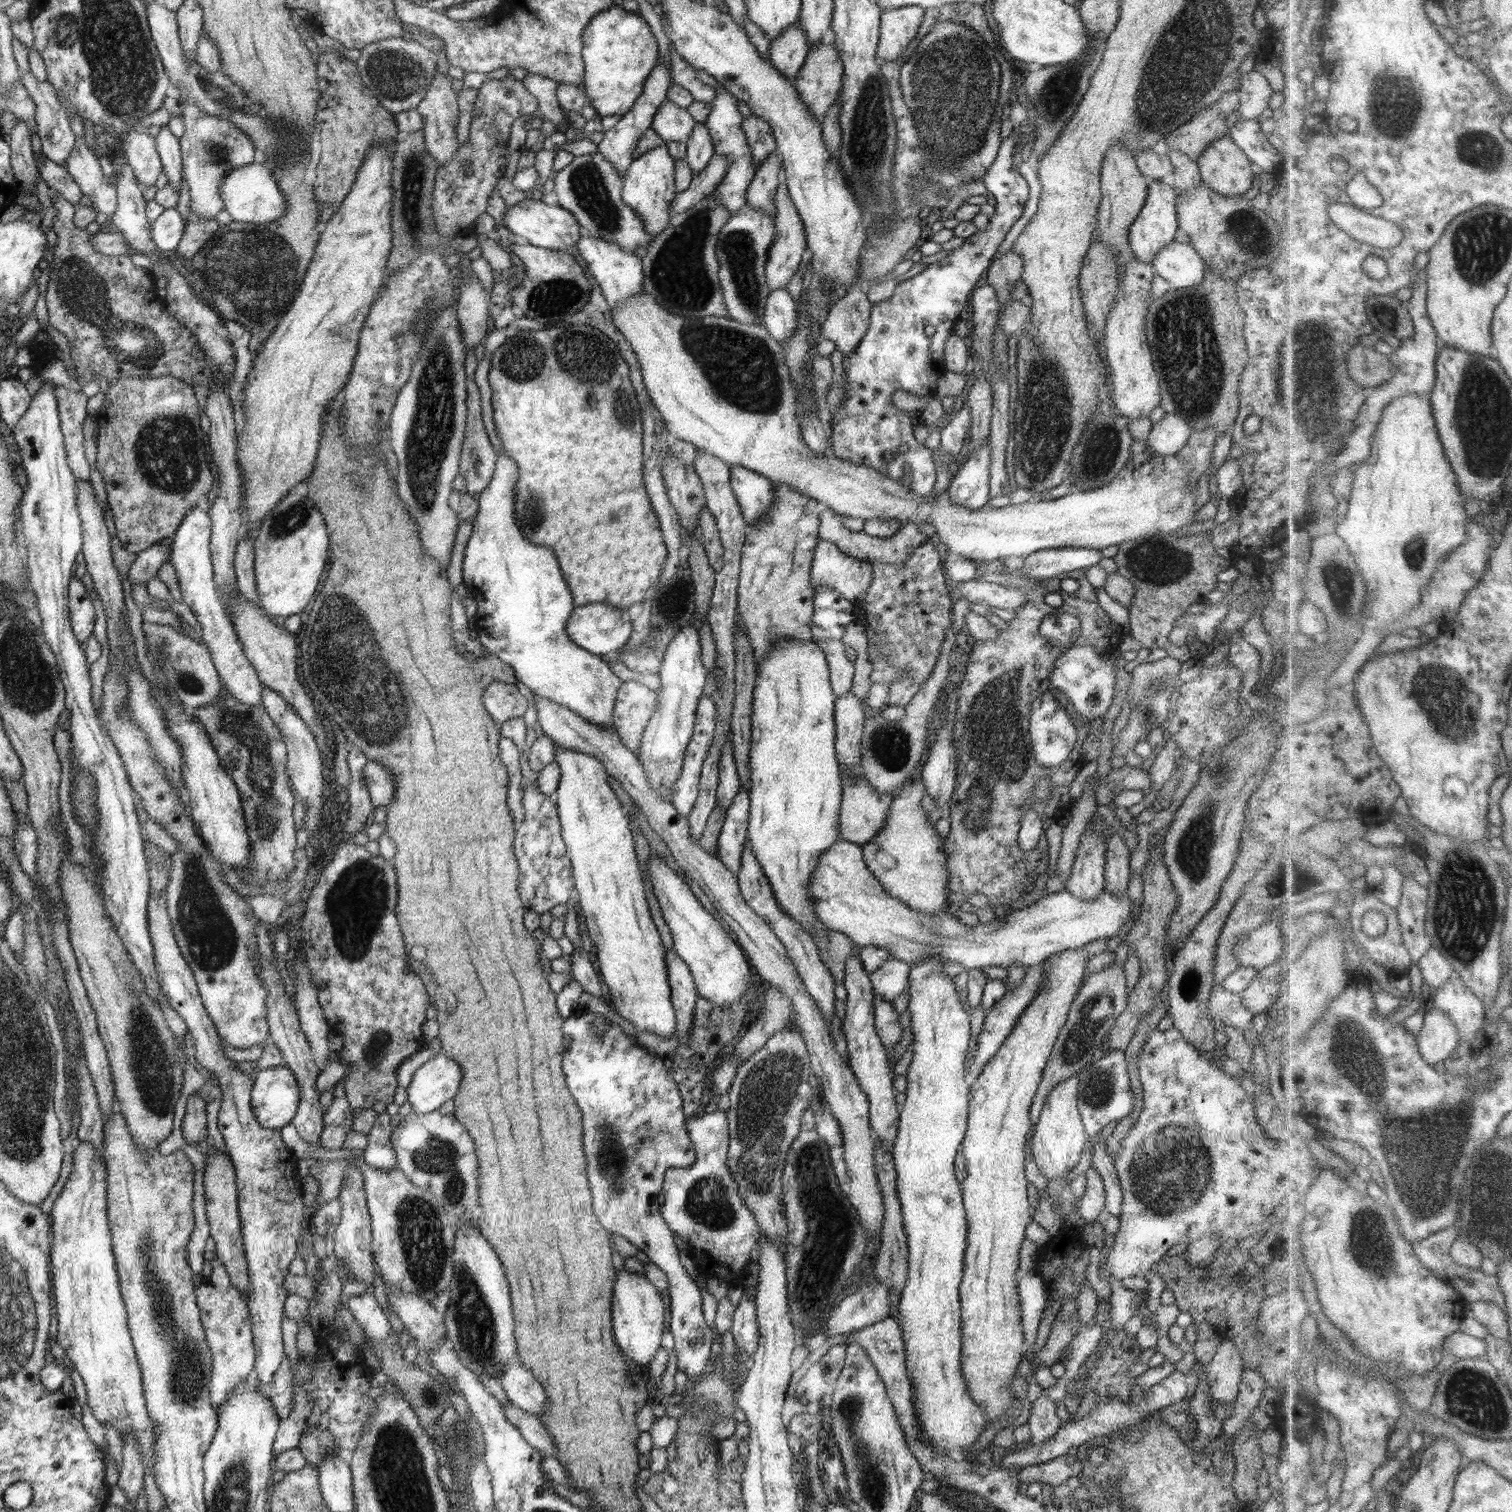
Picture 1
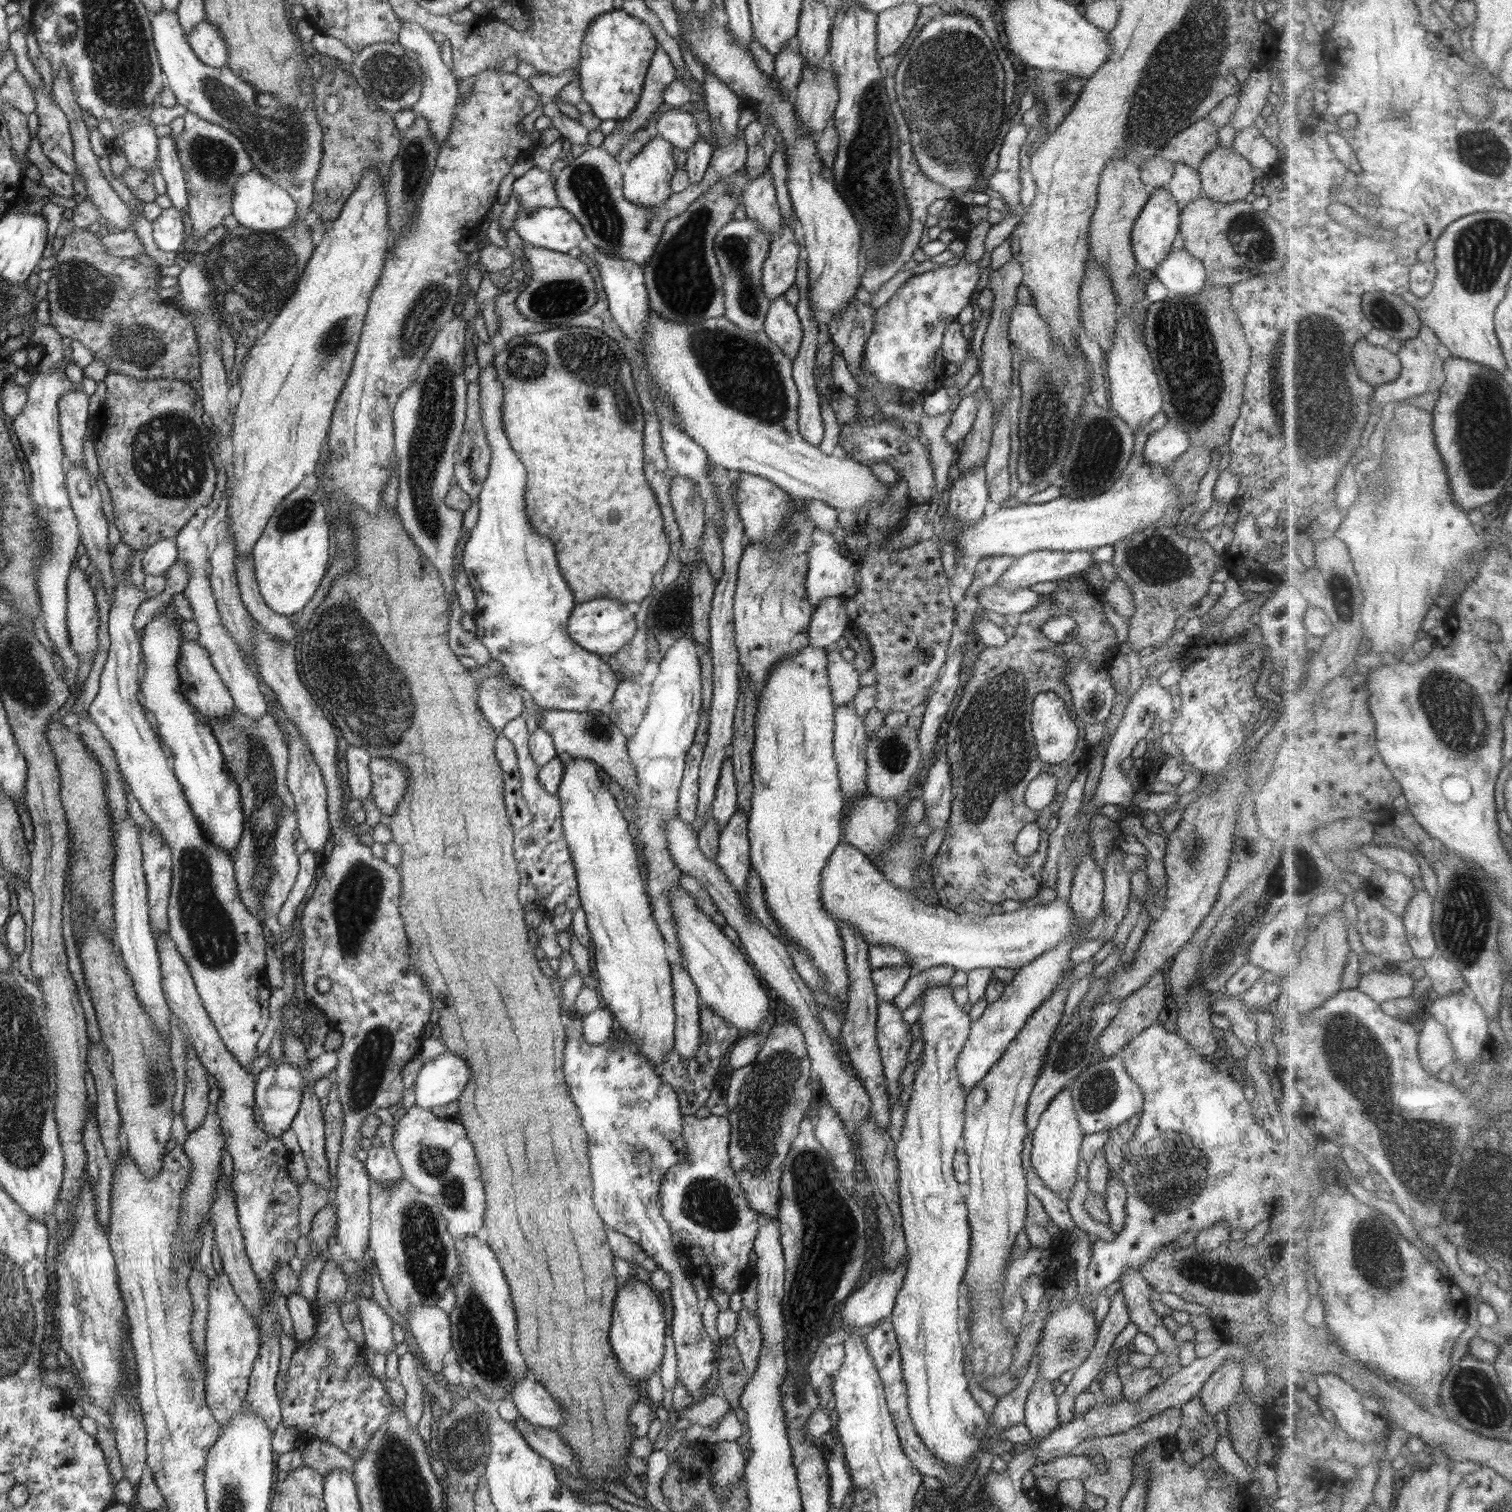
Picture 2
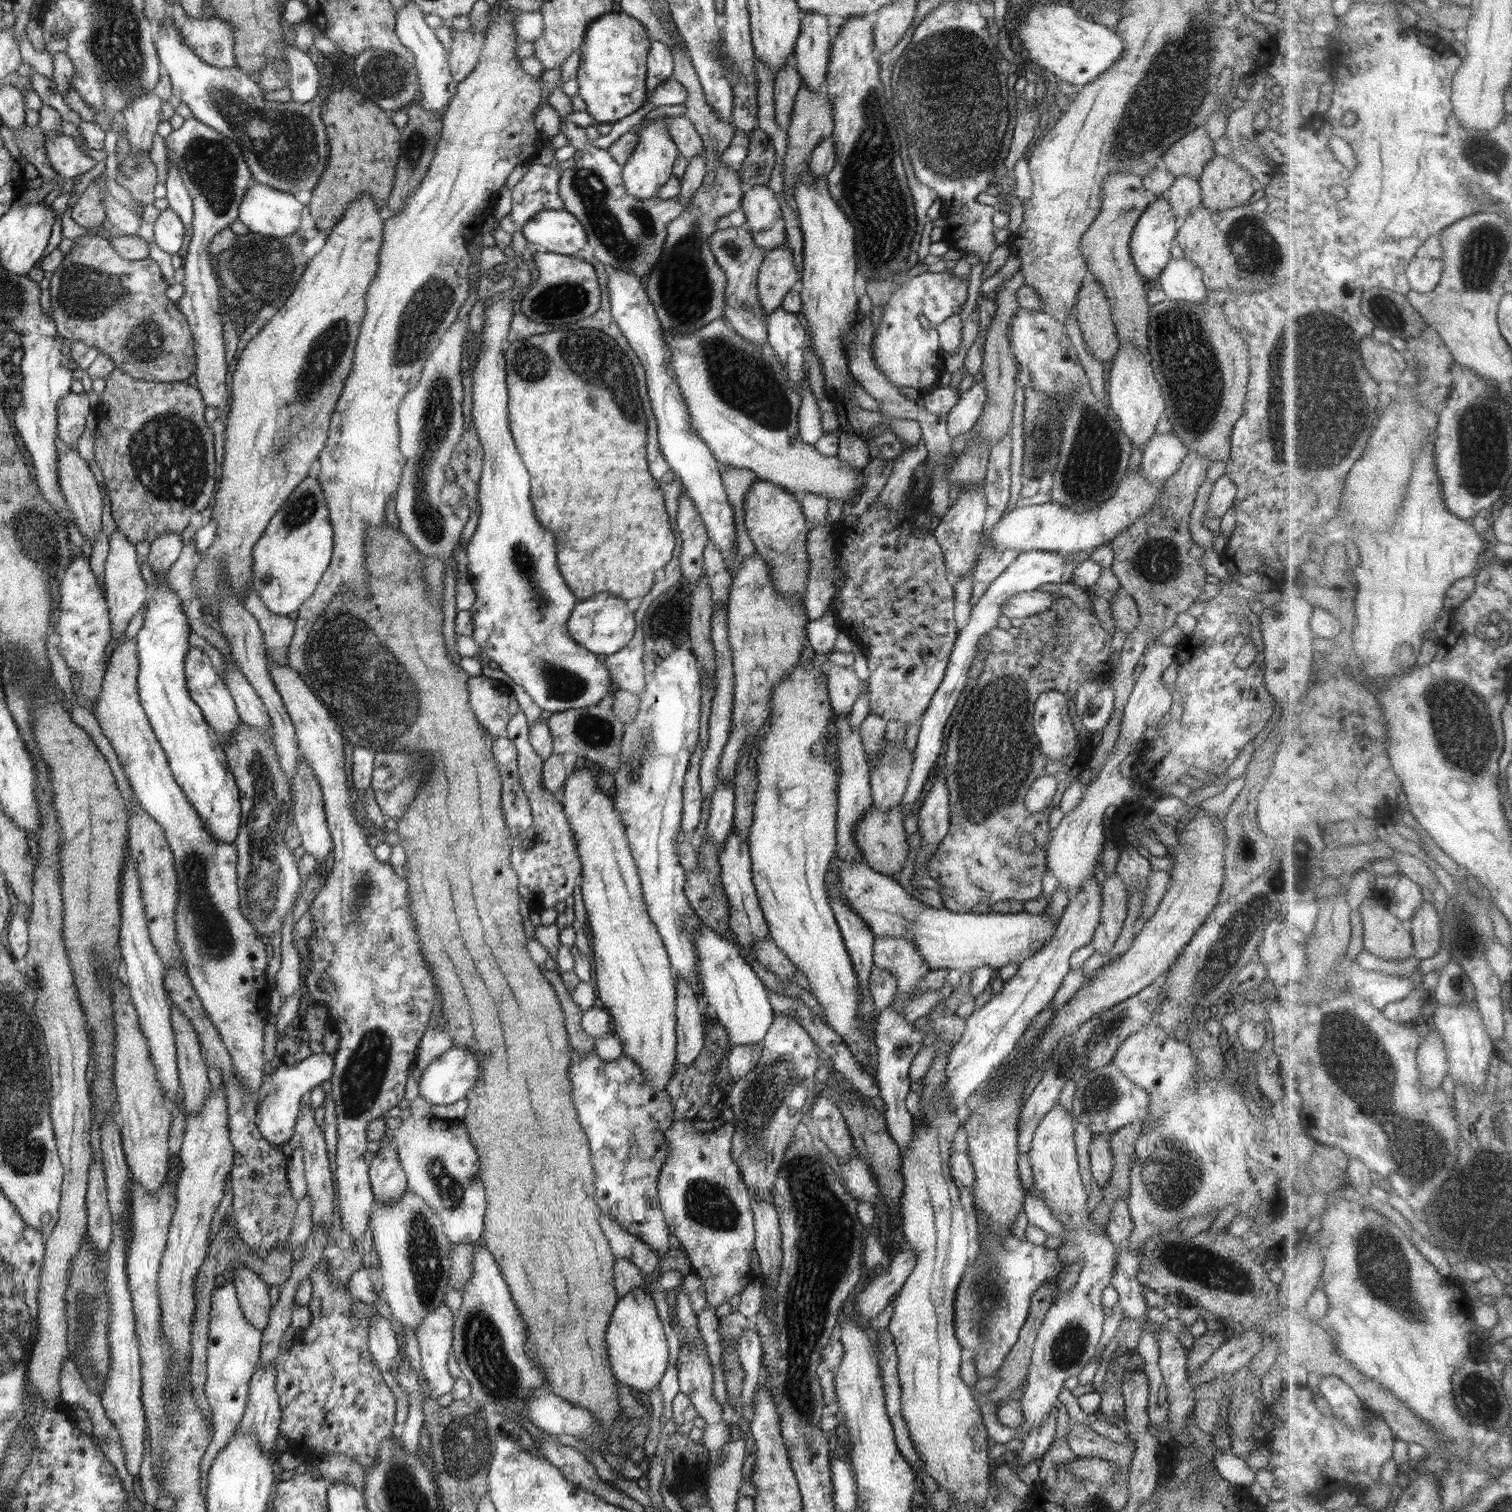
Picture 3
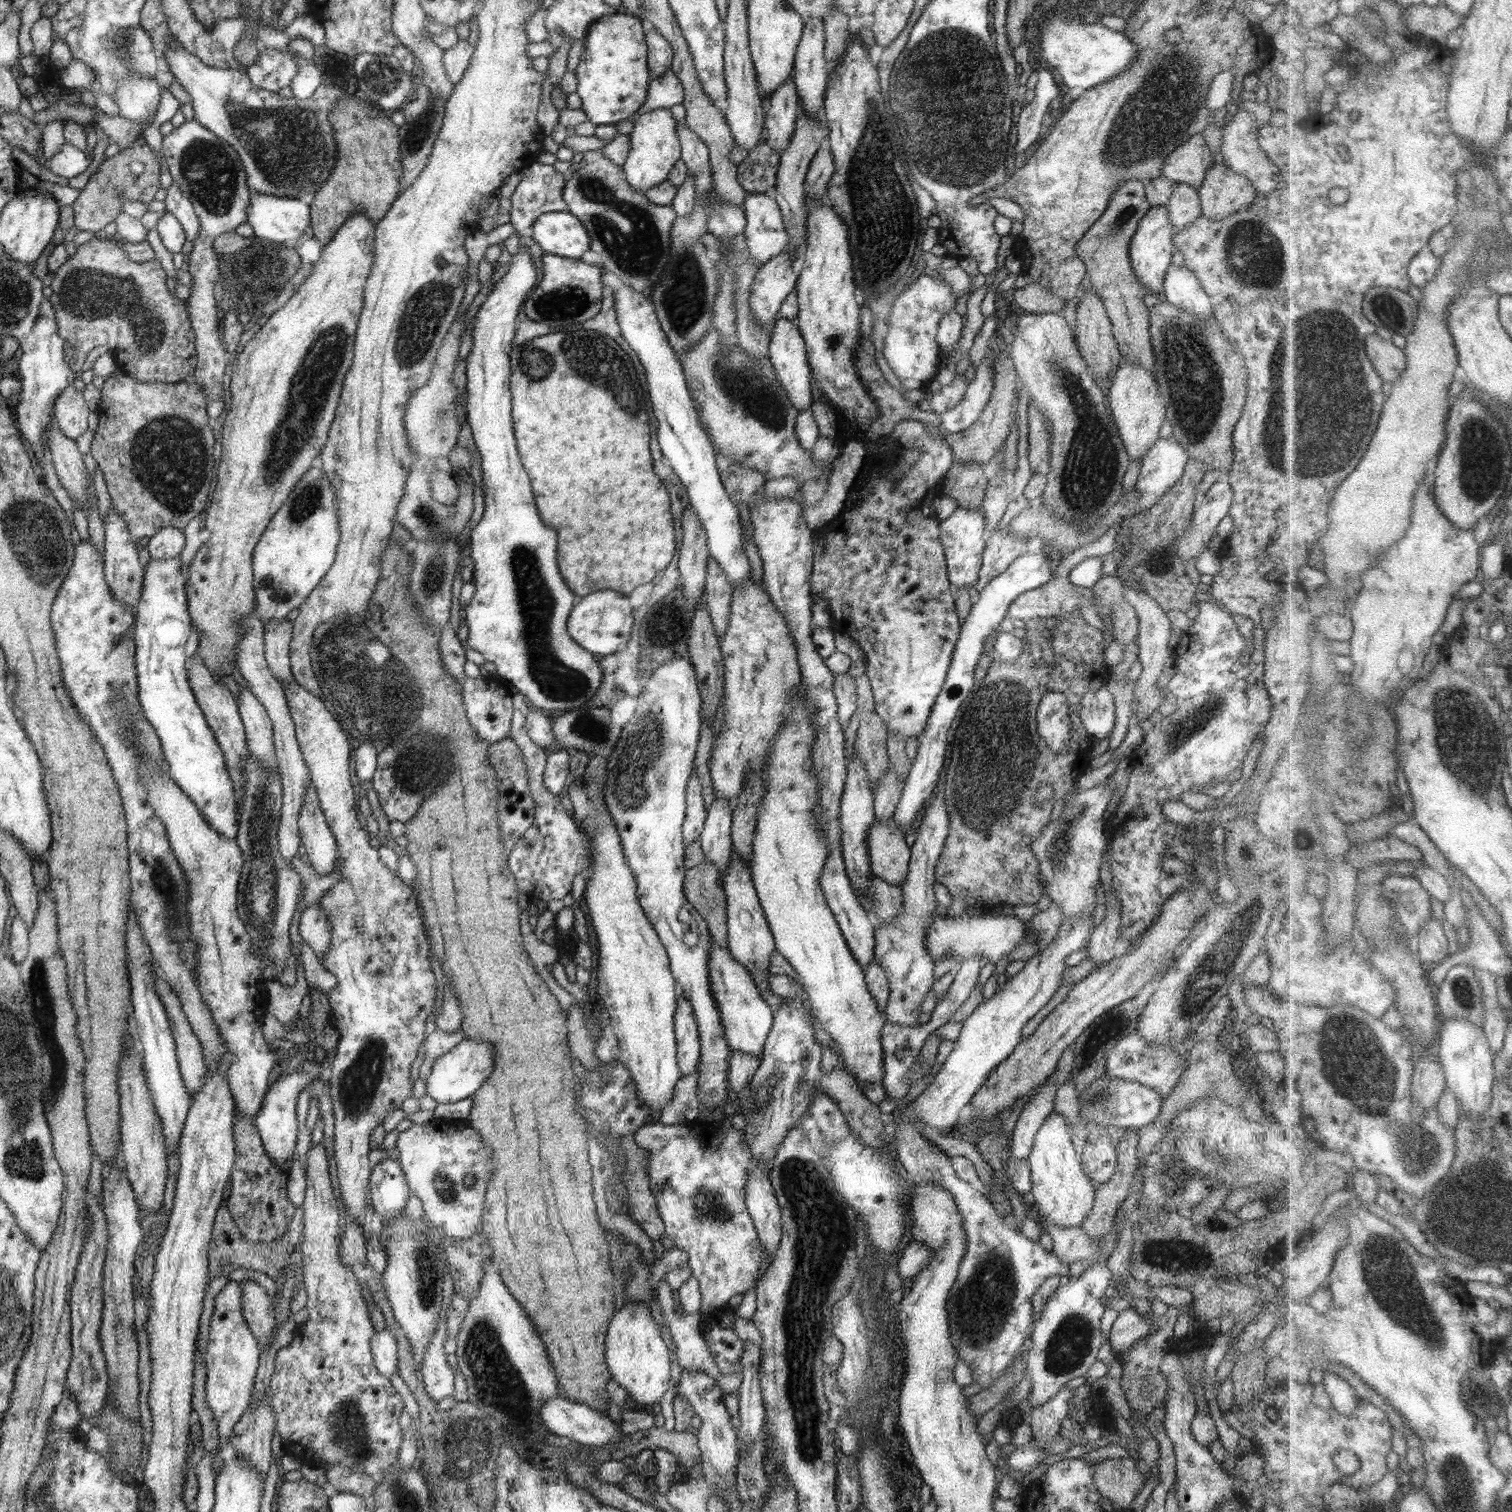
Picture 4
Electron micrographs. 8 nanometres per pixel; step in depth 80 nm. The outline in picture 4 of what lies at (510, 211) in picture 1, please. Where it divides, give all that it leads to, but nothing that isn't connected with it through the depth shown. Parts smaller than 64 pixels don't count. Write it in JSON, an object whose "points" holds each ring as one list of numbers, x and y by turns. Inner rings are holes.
{"points":[[568,211,538,216,532,225,531,237,544,252,570,259,580,259,586,250,591,249,587,228]]}

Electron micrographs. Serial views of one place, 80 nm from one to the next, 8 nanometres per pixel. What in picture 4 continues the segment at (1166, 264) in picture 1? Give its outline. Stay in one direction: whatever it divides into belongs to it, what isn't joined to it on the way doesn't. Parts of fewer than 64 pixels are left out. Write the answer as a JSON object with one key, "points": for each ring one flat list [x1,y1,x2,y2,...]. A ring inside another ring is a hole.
{"points":[[1170,265,1163,280,1161,295,1164,296,1163,300,1171,302,1182,312,1195,314,1197,318,1207,319,1214,313,1209,294,1186,265]]}

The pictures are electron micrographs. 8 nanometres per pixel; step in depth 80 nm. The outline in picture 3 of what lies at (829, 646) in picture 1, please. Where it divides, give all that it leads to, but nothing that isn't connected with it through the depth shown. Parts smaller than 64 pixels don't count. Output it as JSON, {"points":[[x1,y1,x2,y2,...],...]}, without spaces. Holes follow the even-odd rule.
{"points":[[829,661,824,666,824,672,833,714,850,716,852,705,861,696,861,681,854,668]]}

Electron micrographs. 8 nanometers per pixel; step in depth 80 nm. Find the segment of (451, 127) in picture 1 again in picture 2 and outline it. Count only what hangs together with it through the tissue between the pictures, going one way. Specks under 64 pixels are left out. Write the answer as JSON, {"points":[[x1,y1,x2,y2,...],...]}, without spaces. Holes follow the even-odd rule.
{"points":[[401,21,402,28,400,31,400,39,398,43,406,48,406,50,418,57,418,64,422,67,424,78,424,90,421,92,421,99,412,108,417,115,424,116,429,120,430,129,432,129,433,139,437,140,437,144,442,145,449,137,452,126,452,119,458,105,458,80,453,72,444,64,441,58,440,46,432,38,432,34,426,29,422,29,420,22]]}

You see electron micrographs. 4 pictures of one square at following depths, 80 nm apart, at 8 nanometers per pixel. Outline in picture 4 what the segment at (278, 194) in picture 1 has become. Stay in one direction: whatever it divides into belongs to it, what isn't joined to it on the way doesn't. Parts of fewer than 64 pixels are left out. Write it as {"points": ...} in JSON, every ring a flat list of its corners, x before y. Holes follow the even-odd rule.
{"points":[[252,193,248,206,248,223,256,237,268,242,288,244,310,231,311,204,300,199,273,194]]}

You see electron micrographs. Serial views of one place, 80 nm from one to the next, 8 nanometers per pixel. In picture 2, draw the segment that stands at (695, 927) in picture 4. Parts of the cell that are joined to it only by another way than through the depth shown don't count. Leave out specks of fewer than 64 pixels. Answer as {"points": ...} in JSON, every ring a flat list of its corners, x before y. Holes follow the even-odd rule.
{"points":[[691,634,682,636,680,640,667,650,659,663,659,674,648,687,649,703,646,714,636,729,636,732,630,738,627,738,627,751,637,770,636,778,638,778,639,790,635,790,634,796,636,800,636,816,635,824,640,829,639,838,644,844,644,854,646,862,648,862,648,894,652,907,652,916,657,922,660,932,663,934,665,942,681,953,681,946,678,942,677,932,675,929,675,920,673,919,673,910,669,903,669,892,679,884,681,870,675,865,669,850,667,849,667,840,665,837,665,826,663,824,668,819,678,816,678,793,682,784,684,769,686,766,686,753,694,744,695,732,701,719,701,694,702,694,702,676,700,675,699,657,702,650,696,646,696,642,692,640]]}

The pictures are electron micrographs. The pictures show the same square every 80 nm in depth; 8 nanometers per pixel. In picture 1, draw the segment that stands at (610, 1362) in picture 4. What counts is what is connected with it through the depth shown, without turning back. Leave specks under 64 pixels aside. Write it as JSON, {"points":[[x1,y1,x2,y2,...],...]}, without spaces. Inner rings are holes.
{"points":[[626,1267,617,1272,611,1302,614,1340,634,1364,645,1369,661,1347,662,1334,666,1330,666,1304,660,1294,661,1291,646,1278,645,1273,630,1272]]}

